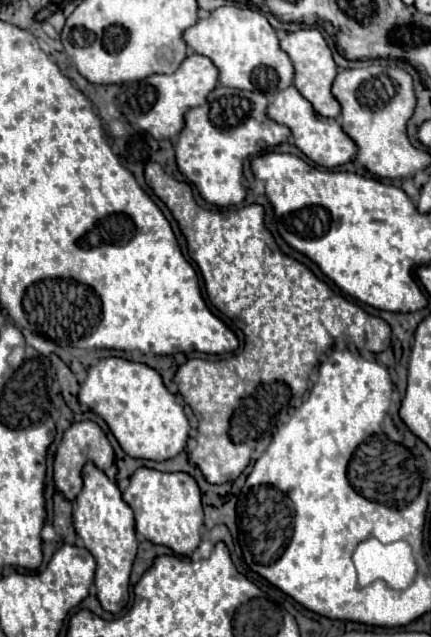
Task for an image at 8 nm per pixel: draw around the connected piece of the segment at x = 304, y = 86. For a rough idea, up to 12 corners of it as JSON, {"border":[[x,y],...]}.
{"border":[[317,28],[281,38],[295,68],[295,88],[327,118],[331,96],[333,54]]}

